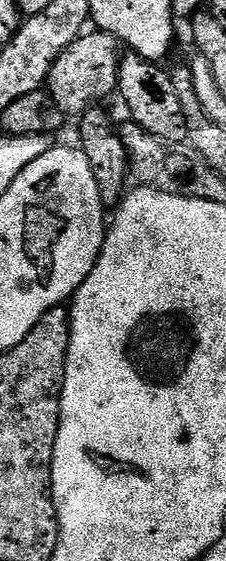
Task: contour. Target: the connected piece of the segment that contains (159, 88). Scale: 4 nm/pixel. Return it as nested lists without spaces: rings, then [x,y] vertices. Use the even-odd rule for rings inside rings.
[[[125,53],[120,60],[120,77],[118,79],[118,98],[124,101],[124,106],[128,109],[127,117],[133,122],[150,132],[154,136],[162,136],[162,140],[174,140],[183,142],[188,137],[186,128],[186,116],[182,112],[182,100],[178,100],[178,88],[172,82],[171,73],[167,69],[161,68],[157,63],[149,62],[141,54]]]

